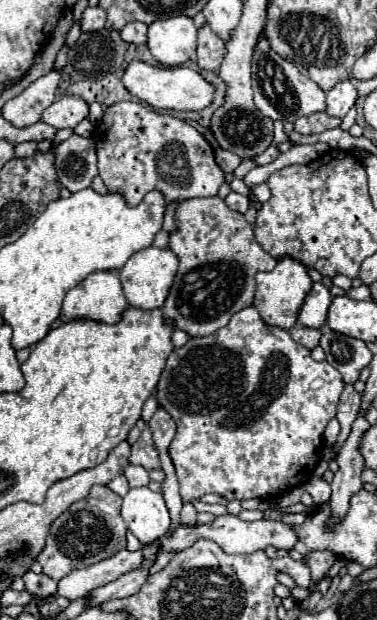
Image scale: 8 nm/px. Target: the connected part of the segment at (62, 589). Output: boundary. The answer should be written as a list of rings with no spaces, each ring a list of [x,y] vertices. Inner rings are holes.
[[[123,549],[105,561],[99,561],[87,569],[75,569],[67,577],[59,579],[59,583],[57,583],[59,587],[57,587],[55,595],[67,597],[69,601],[85,597],[93,589],[115,581],[117,577],[121,577],[123,573],[127,573],[131,569],[137,569],[141,565],[141,561],[143,561],[141,551],[129,553],[127,549]]]

